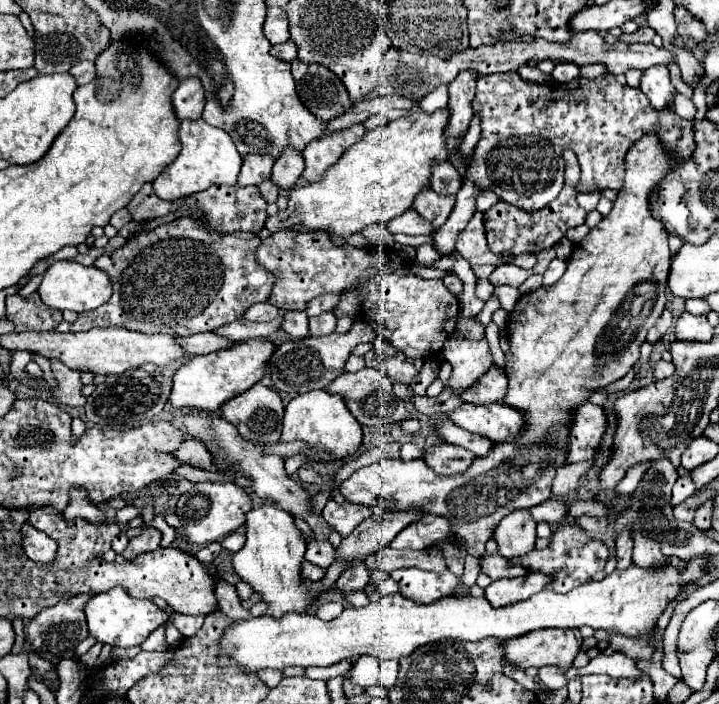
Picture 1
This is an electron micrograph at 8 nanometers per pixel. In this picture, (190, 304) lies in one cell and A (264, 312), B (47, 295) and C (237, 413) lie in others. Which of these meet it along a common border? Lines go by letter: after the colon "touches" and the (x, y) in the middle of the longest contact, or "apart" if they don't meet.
A: touches (253, 304)
B: touches (111, 290)
C: apart

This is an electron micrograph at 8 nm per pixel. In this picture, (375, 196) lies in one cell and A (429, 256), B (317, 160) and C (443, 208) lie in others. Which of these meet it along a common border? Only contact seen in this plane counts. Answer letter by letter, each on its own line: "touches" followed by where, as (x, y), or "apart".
A: apart
B: touches (338, 158)
C: touches (417, 193)

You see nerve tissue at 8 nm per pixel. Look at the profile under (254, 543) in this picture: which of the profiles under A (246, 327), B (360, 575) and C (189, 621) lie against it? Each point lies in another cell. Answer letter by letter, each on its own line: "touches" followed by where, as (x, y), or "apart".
A: apart
B: touches (340, 574)
C: apart

